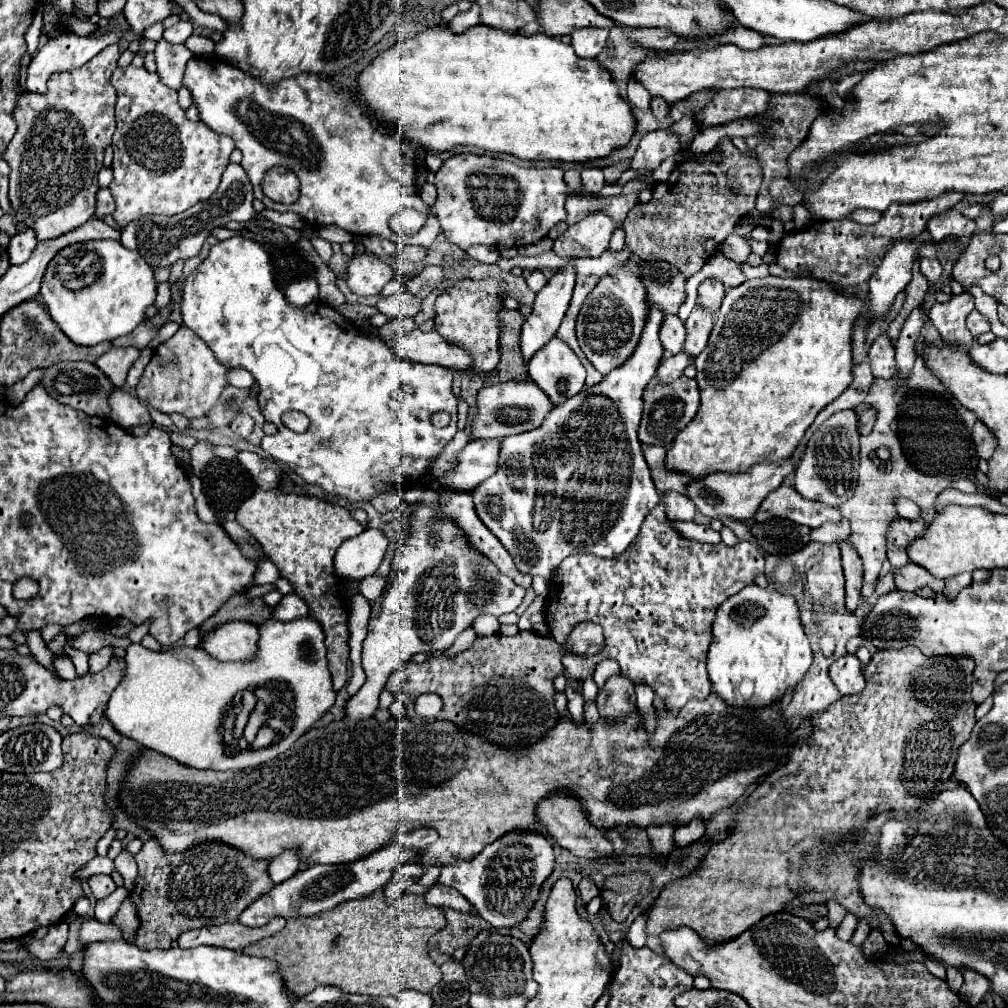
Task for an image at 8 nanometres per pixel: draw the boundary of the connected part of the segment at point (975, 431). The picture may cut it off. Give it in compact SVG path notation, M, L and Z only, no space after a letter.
M976 422L972 428L972 436L974 436L974 444L976 444L976 452L980 458L990 458L994 448L996 448L996 436L992 434L992 430L988 430L982 422Z

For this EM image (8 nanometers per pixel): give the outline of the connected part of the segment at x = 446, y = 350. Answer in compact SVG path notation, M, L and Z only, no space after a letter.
M412 330L410 334L386 340L386 344L390 350L394 350L394 354L398 354L400 358L408 358L412 362L438 364L458 370L468 368L472 362L462 348L448 344L436 330L432 332Z

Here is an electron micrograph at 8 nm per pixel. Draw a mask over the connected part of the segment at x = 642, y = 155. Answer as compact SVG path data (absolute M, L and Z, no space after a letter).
M654 130L642 136L634 158L630 160L630 168L638 170L638 168L658 168L660 162L664 162L666 158L672 158L678 150L680 150L680 140L670 134L668 130Z

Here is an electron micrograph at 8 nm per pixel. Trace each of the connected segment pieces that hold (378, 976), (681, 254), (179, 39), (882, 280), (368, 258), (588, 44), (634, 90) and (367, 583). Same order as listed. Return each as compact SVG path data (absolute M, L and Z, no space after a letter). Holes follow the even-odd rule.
M380 888L368 898L342 902L340 906L336 906L336 910L326 910L324 914L314 914L308 918L290 918L284 930L244 948L244 954L276 960L288 990L298 996L310 994L322 984L334 984L344 992L368 996L390 996L400 994L408 988L430 992L434 984L440 982L442 974L440 966L432 964L432 958L428 958L428 940L445 925L444 912L439 907L432 908L425 904L422 895L405 893L394 904L388 904L384 898L384 888Z
M724 138L718 146L720 160L712 160L708 154L698 154L682 164L672 172L672 178L664 184L656 184L652 190L650 202L638 202L624 220L624 232L626 232L626 246L642 260L666 260L672 266L676 266L686 278L694 276L712 254L720 248L720 244L730 236L742 216L754 210L754 200L760 188L762 180L762 168L750 154L740 154L738 148L732 146L728 138ZM728 182L740 184L740 190L732 190Z
M180 20L178 24L174 24L172 28L164 30L164 40L168 44L184 44L192 34L192 22Z
M922 232L912 242L900 242L888 250L884 262L870 278L870 310L878 318L894 302L896 294L904 290L912 278L912 262L916 258L916 246L920 242L932 242L928 232Z
M360 254L348 262L348 288L360 296L380 294L382 286L394 278L394 270L374 254Z
M582 28L572 32L572 46L580 58L596 58L608 40L606 28Z
M630 80L630 84L628 84L628 100L630 100L630 104L632 106L636 106L636 108L640 108L640 110L650 110L650 94L638 84L638 82L634 82L634 80Z
M370 574L368 578L360 580L360 588L358 590L360 590L362 596L366 596L372 602L372 600L376 600L376 598L382 596L386 584L388 584L388 578L384 578L380 574Z

